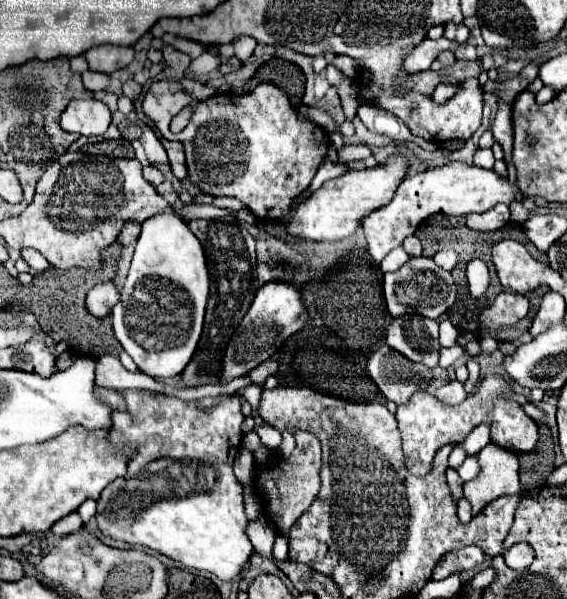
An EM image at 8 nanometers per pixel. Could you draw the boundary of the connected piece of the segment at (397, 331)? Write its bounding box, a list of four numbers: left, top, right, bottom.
[385,315,439,369]

